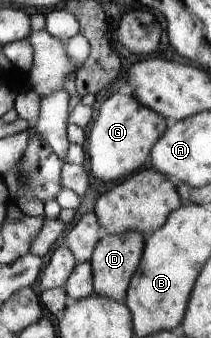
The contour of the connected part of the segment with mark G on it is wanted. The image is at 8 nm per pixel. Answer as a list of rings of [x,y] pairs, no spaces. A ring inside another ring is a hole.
[[[126,83],[104,102],[95,124],[87,132],[89,172],[101,181],[112,183],[135,175],[147,163],[152,147],[169,124],[162,115],[141,105],[132,94],[132,87]]]

